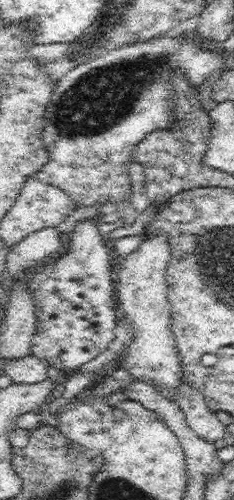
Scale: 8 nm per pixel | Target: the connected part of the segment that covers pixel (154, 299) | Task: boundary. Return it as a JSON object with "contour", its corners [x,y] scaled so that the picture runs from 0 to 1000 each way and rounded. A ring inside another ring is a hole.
{"contour":[[[620,472],[573,504],[530,514],[513,536],[513,556],[496,568],[496,598],[513,626],[556,646],[568,660],[568,678],[543,692],[543,704],[526,718],[526,736],[568,756],[568,764],[615,764],[671,768],[679,776],[744,780],[778,762],[778,730],[752,698],[752,678],[726,658],[726,608],[718,602],[718,566],[709,560],[709,538],[735,512],[735,498],[718,476],[705,472]]]}

